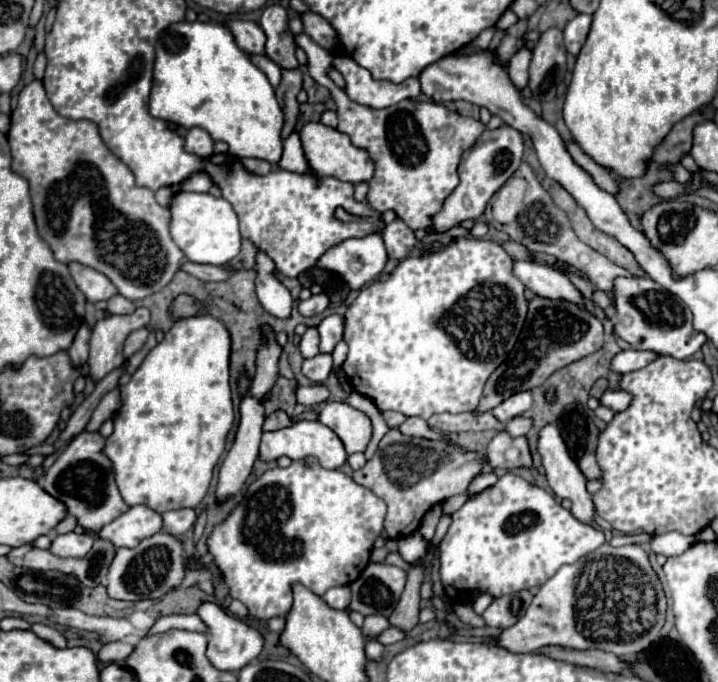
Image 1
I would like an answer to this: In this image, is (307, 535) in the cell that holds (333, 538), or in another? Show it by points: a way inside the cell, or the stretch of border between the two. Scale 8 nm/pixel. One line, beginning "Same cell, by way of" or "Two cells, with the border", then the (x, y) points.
Same cell, by way of (328, 530)

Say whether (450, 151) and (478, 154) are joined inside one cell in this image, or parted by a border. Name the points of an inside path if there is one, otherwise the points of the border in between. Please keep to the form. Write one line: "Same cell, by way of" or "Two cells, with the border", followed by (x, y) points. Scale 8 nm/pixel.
Two cells, with the border (442, 205), (452, 193), (452, 190), (459, 184), (458, 168), (462, 154), (474, 146), (478, 138), (484, 133), (484, 130), (487, 129)

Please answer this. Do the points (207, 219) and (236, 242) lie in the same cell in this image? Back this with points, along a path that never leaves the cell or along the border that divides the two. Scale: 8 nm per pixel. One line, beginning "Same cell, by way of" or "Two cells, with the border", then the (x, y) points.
Same cell, by way of (232, 239)

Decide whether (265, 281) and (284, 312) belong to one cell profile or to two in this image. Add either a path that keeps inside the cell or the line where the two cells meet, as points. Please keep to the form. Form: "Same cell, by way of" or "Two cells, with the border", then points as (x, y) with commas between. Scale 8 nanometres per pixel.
Same cell, by way of (270, 291)

